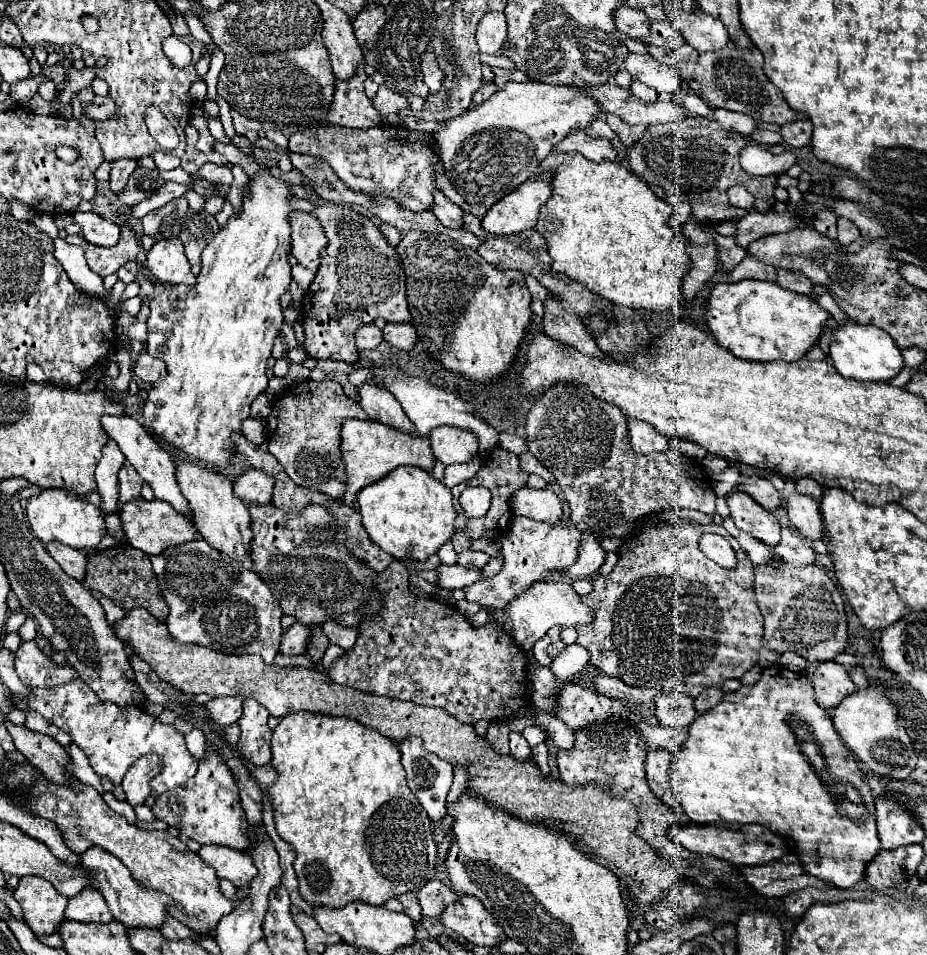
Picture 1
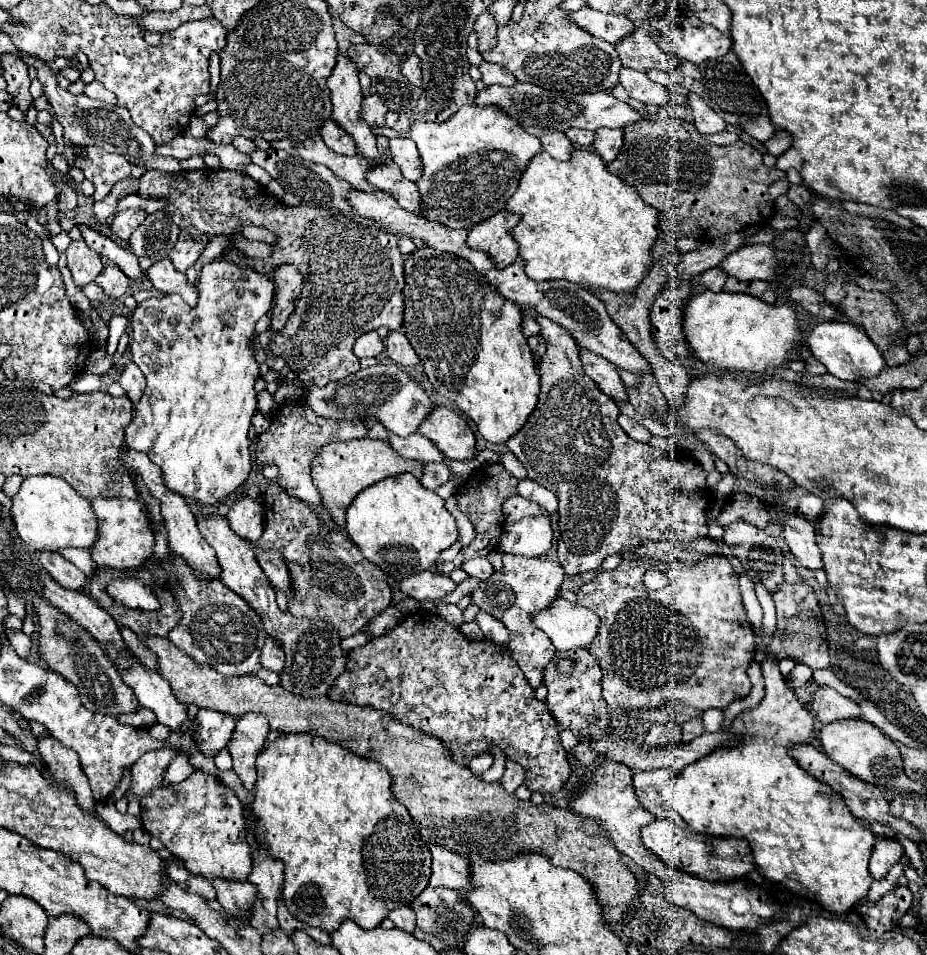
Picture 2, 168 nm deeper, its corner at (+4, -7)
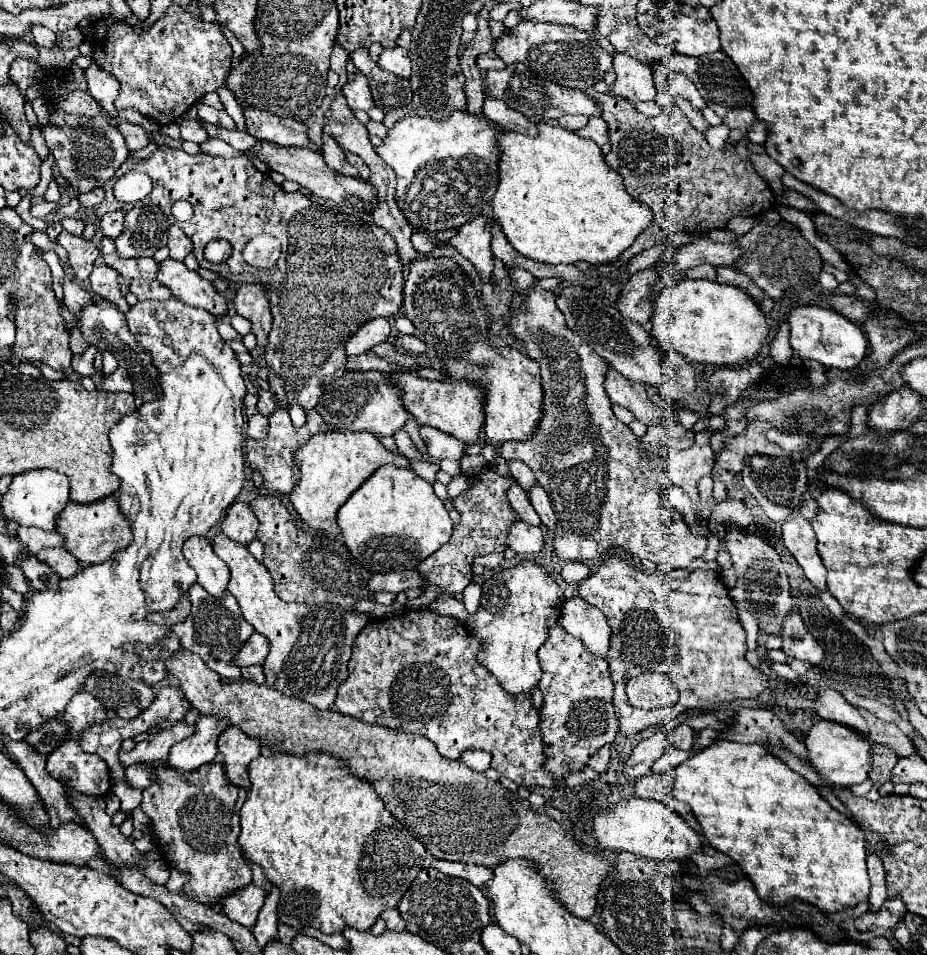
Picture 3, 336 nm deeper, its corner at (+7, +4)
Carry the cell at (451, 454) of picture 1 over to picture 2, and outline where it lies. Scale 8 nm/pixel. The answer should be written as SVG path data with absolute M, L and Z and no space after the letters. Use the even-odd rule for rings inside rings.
M438 404L422 420L418 432L430 438L448 460L470 460L476 456L476 438L468 422L452 408Z

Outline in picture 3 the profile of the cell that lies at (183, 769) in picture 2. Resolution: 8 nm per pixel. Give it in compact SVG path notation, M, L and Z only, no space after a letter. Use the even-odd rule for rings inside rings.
M137 763L127 767L127 783L139 789L145 789L147 785L151 785L151 777L157 773L157 767L149 765L149 763Z

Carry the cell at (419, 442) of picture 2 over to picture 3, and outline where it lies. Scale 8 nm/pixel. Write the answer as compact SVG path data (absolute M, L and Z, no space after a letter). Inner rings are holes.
M419 427L419 433L425 441L427 453L435 459L457 459L459 461L465 455L467 445L443 431L437 431L433 427Z

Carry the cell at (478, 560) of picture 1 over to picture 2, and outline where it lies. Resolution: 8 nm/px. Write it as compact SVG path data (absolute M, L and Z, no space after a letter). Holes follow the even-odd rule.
M472 558L472 560L464 560L462 562L462 570L468 576L474 576L478 580L488 580L494 574L492 564L488 562L488 558Z

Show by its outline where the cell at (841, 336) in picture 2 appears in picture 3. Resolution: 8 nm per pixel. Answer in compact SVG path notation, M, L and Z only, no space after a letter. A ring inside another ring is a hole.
M797 305L789 313L791 327L791 347L795 357L813 359L823 363L825 367L835 367L841 371L855 369L867 355L867 337L861 327L843 317L833 309L825 309L819 305Z

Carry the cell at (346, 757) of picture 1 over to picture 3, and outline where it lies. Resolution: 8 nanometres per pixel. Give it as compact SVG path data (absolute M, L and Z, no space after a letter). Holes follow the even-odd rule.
M273 753L269 757L259 755L257 759L253 759L249 763L249 779L251 779L251 789L239 811L241 813L239 845L243 847L243 851L247 853L247 857L253 863L263 867L265 877L281 889L281 899L279 899L279 921L281 923L293 925L293 927L315 927L315 929L321 929L323 933L337 933L337 931L341 933L347 925L351 925L359 931L365 931L377 921L381 911L393 909L399 905L399 899L411 887L419 869L425 865L425 859L429 853L427 853L425 845L421 845L421 841L417 837L413 837L413 833L405 825L401 825L397 821L397 817L393 817L389 813L389 809L385 809L385 801L381 801L377 791L367 781L359 781L359 777L353 777L353 773L349 773L345 769L345 765L341 765L341 761L337 761L335 757L329 757L329 753L307 753L305 757L293 757L289 753Z

